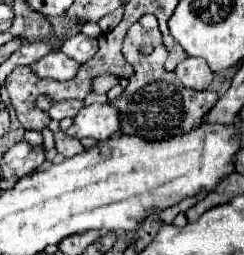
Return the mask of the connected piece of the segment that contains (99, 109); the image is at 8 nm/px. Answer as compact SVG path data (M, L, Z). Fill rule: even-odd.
M110 102L84 106L76 116L74 124L66 130L68 136L74 138L94 138L106 140L120 132L120 112Z

